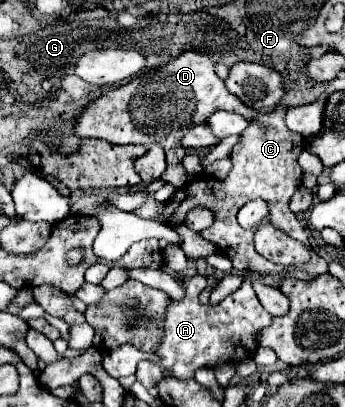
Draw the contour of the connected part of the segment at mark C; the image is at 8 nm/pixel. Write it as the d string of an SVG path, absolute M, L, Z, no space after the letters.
M278 106L272 112L256 114L256 118L242 132L238 144L234 146L234 150L230 154L232 170L228 172L226 178L196 176L184 188L180 188L168 202L158 204L150 196L140 208L134 210L134 214L140 216L140 218L146 218L146 220L156 220L158 216L164 216L162 222L166 226L170 226L172 230L176 230L176 226L184 222L190 208L196 208L196 206L214 208L216 220L210 228L206 228L206 240L216 244L232 260L236 270L240 270L240 272L260 272L262 276L272 276L272 278L286 278L286 274L296 272L296 270L308 272L312 276L326 274L328 272L328 262L324 258L320 258L316 252L310 252L310 256L312 256L310 262L300 264L296 268L286 268L282 264L274 264L274 262L262 258L254 250L254 244L252 244L252 234L254 232L244 230L236 220L238 210L246 202L250 202L254 198L262 198L268 204L268 218L264 222L278 224L280 230L284 230L288 236L300 240L302 244L306 244L306 248L310 248L310 242L308 242L308 236L306 236L304 228L300 226L300 222L296 220L296 216L288 208L288 200L302 186L302 170L298 166L298 156L304 150L304 136L286 128L284 114L286 114L286 106Z

